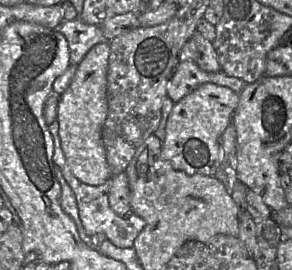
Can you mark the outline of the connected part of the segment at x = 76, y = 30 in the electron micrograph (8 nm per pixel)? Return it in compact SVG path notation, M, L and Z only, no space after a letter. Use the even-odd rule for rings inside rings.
M78 18L63 20L55 29L67 40L70 65L79 64L94 45L107 41L100 26L89 25Z

